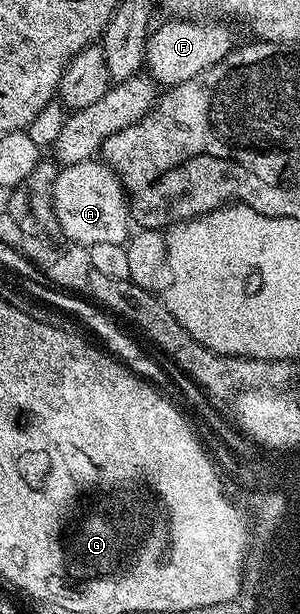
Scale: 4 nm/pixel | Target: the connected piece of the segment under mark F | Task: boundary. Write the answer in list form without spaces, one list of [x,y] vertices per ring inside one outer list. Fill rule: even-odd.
[[[173,19],[162,27],[154,26],[146,45],[144,66],[154,83],[171,88],[176,83],[191,81],[203,69],[211,69],[235,50],[233,31],[225,21],[190,21]]]

